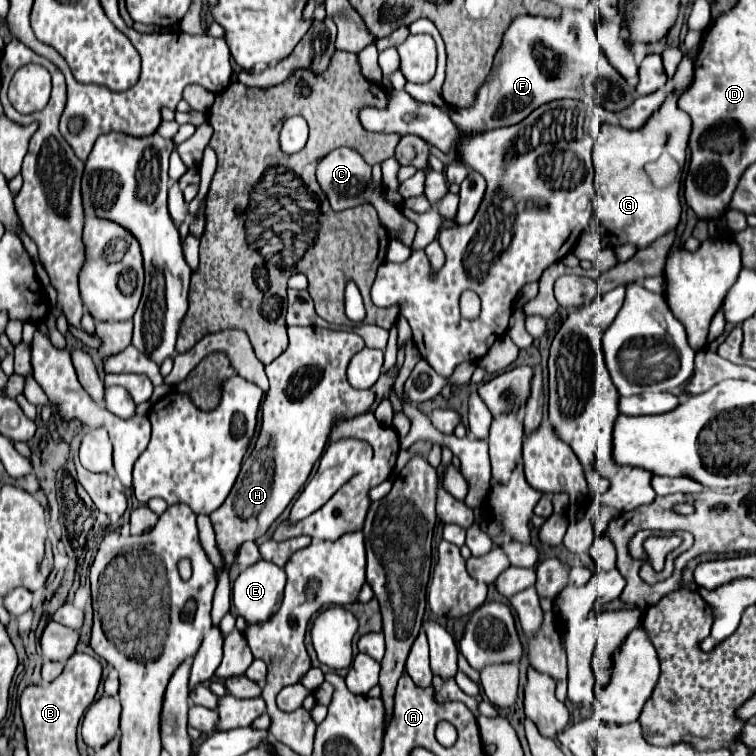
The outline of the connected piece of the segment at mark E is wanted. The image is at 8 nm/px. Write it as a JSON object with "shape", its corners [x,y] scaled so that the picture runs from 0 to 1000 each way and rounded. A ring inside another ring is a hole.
{"shape":[[[351,741],[329,749],[308,772],[313,812],[327,823],[327,828],[353,823],[366,810],[366,802],[374,791],[374,775],[374,751]]]}

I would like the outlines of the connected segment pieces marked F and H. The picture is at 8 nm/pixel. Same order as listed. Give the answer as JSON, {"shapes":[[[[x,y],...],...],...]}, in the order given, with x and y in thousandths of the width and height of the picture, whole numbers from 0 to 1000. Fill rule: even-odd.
{"shapes":[[[[692,21],[684,24],[665,48],[665,58],[655,74],[652,95],[644,103],[642,114],[636,114],[626,143],[618,146],[597,146],[589,140],[583,130],[583,115],[590,101],[591,73],[589,58],[575,37],[575,32],[565,24],[554,24],[540,34],[544,45],[570,45],[578,62],[577,97],[570,108],[544,111],[538,108],[536,122],[541,122],[554,135],[573,135],[586,140],[597,151],[597,159],[610,172],[649,172],[687,164],[694,159],[708,143],[724,138],[737,130],[761,130],[761,111],[769,111],[774,124],[784,130],[787,138],[795,138],[800,146],[824,148],[829,146],[840,127],[829,106],[806,85],[798,63],[790,56],[787,37],[776,21],[745,21],[742,26],[716,24],[716,21]]],[[[382,431],[382,460],[351,484],[358,513],[348,532],[348,561],[337,595],[321,611],[319,627],[295,669],[276,683],[298,754],[311,743],[316,722],[345,712],[401,646],[430,595],[440,563],[438,556],[443,550],[462,553],[493,540],[496,519],[470,516],[456,497],[464,471],[480,460],[480,447],[467,439]]]]}

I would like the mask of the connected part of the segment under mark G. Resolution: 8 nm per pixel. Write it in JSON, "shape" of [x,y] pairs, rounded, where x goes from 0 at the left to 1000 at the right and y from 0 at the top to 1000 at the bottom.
{"shape":[[[893,122],[893,127],[888,127],[888,132],[882,132],[882,138],[877,138],[877,143],[872,143],[872,148],[866,148],[866,153],[861,153],[853,167],[843,172],[829,172],[824,167],[800,164],[787,185],[784,243],[790,259],[795,262],[795,272],[800,272],[795,275],[798,280],[792,280],[792,291],[795,299],[806,307],[808,325],[813,325],[816,320],[821,323],[827,317],[827,323],[837,320],[843,328],[853,328],[898,296],[898,241],[890,241],[880,249],[869,249],[853,228],[853,217],[869,212],[882,198],[888,209],[893,209],[898,217],[906,217],[903,212],[909,198],[909,183],[914,175],[914,156],[896,143],[898,124],[901,122]]]}

